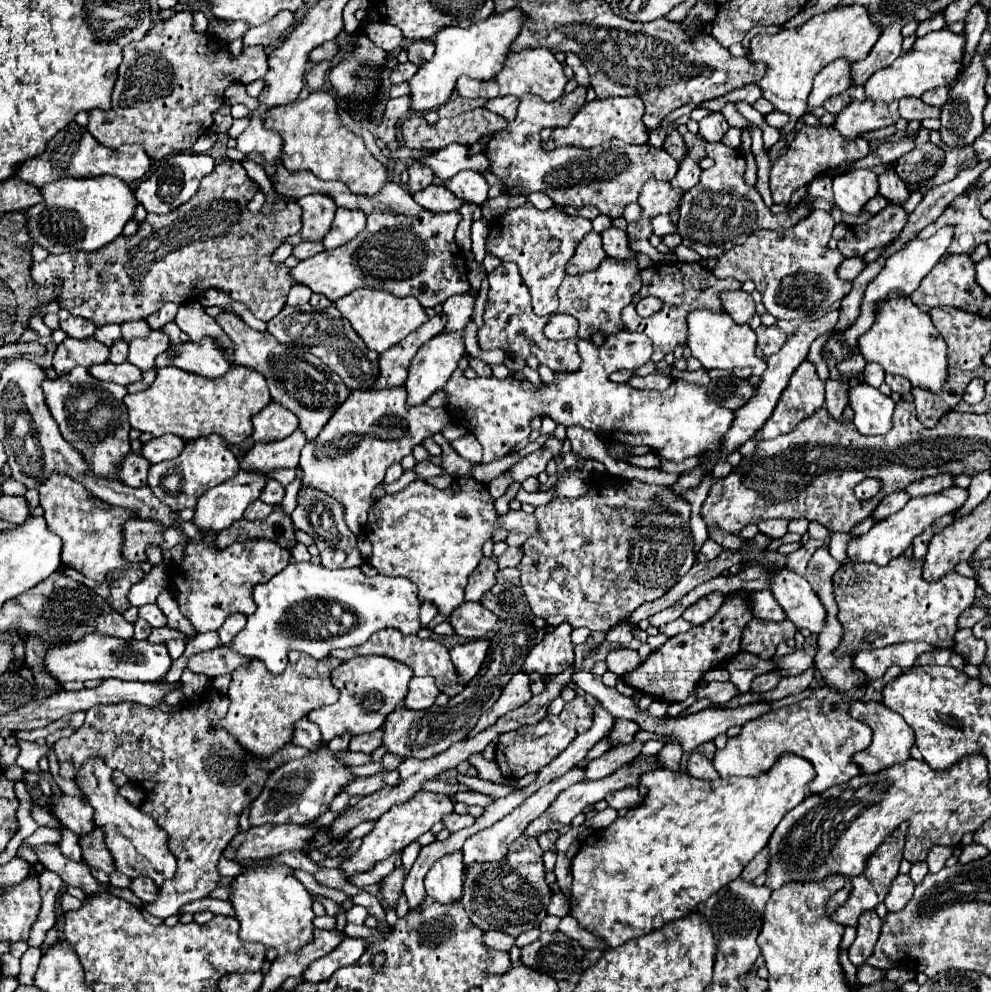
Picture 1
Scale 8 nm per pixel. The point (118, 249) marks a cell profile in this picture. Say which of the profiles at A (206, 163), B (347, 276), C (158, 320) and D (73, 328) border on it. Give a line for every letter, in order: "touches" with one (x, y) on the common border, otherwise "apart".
A: touches (194, 194)
B: touches (291, 275)
C: touches (161, 306)
D: touches (86, 318)

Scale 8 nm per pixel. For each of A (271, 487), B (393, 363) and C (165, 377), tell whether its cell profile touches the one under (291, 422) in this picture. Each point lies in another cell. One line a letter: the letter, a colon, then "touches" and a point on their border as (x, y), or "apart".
A: apart
B: apart
C: touches (255, 414)

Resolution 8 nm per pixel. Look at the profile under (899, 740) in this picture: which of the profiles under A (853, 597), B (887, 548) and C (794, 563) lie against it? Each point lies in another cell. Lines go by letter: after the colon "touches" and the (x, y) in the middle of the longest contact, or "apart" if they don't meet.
A: apart
B: apart
C: apart

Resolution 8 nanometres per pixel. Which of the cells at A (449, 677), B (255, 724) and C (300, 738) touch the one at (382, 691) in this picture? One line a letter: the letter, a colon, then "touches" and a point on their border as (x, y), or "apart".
A: touches (383, 656)
B: touches (333, 686)
C: touches (318, 728)

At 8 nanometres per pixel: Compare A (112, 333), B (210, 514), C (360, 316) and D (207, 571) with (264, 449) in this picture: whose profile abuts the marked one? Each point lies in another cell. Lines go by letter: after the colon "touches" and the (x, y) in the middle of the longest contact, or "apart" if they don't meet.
A: apart
B: touches (253, 472)
C: apart
D: apart

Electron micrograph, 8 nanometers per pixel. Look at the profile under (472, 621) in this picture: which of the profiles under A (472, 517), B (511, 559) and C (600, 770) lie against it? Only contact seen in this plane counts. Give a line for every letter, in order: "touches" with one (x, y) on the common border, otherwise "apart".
A: touches (455, 608)
B: apart
C: apart

